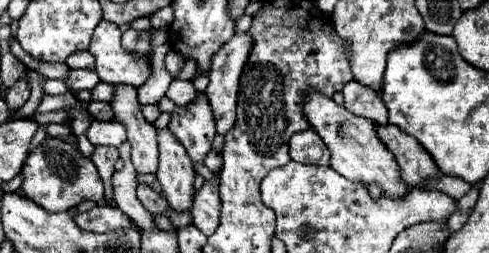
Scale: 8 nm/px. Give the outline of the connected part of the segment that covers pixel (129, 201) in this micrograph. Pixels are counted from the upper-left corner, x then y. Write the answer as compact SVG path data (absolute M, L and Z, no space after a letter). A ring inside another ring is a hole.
M124 160L124 168L112 174L112 186L116 204L136 222L136 226L140 230L154 230L156 224L152 220L152 214L144 210L136 196L136 170L130 160Z

